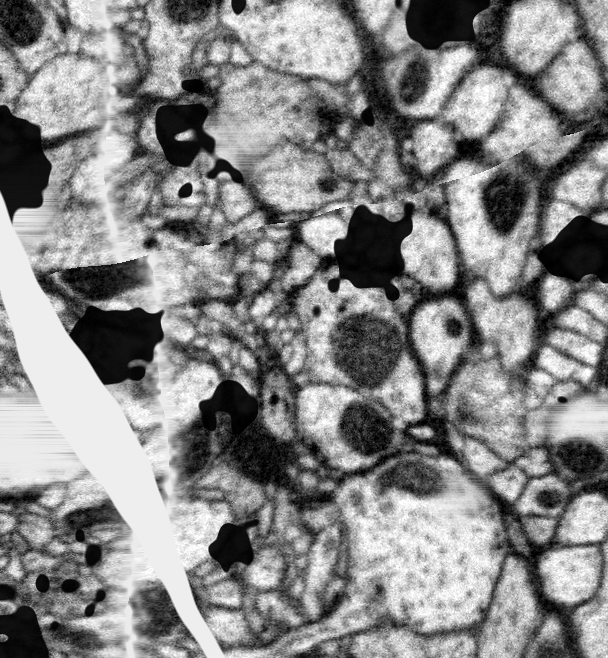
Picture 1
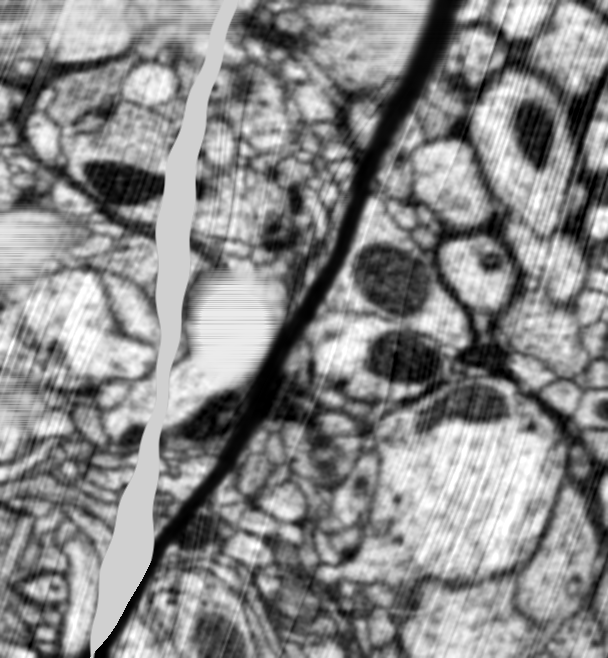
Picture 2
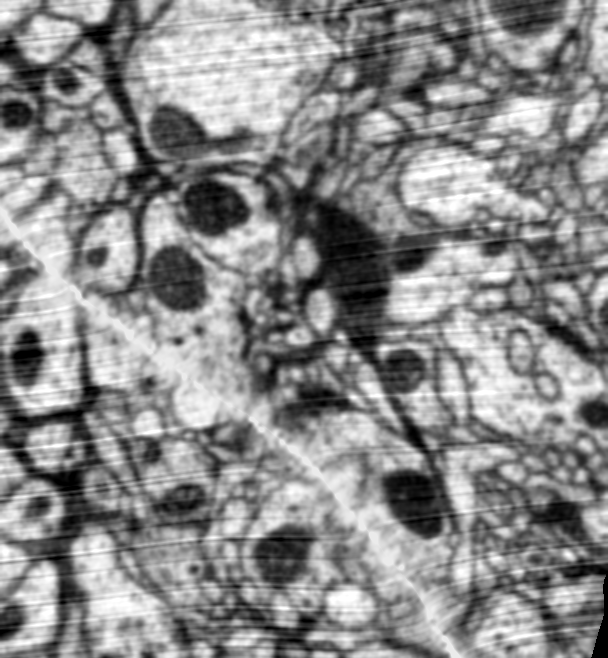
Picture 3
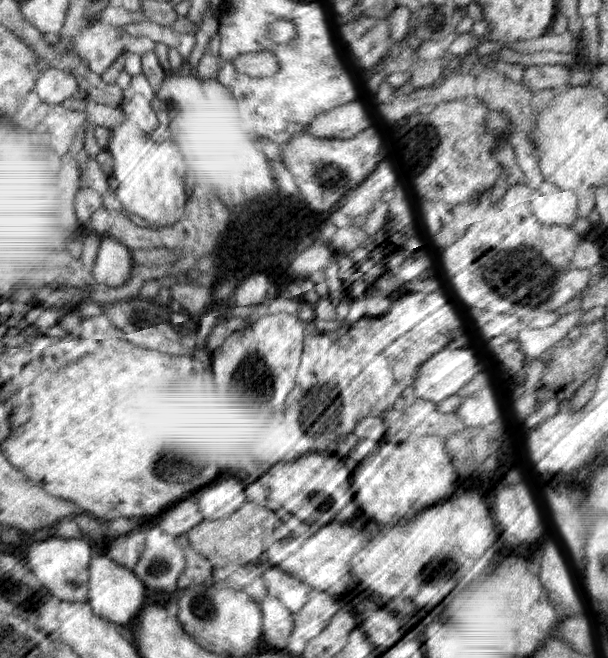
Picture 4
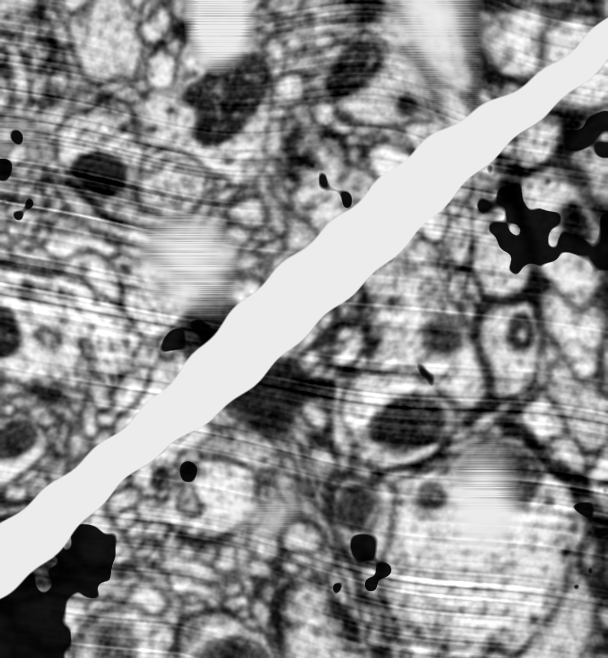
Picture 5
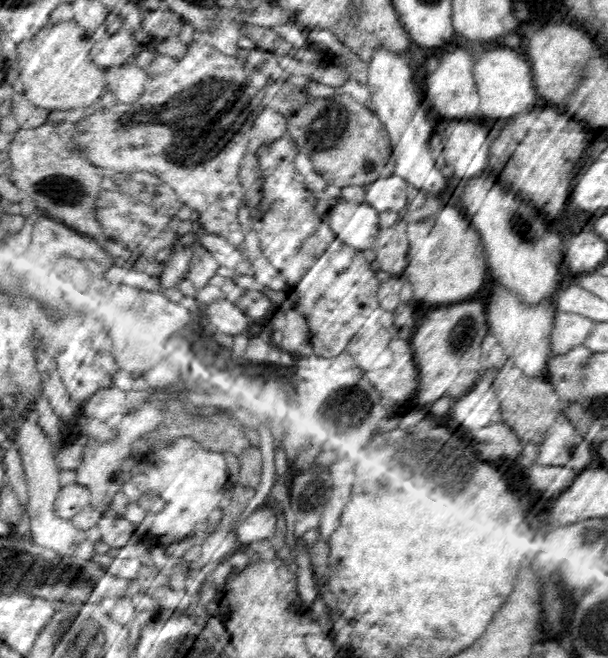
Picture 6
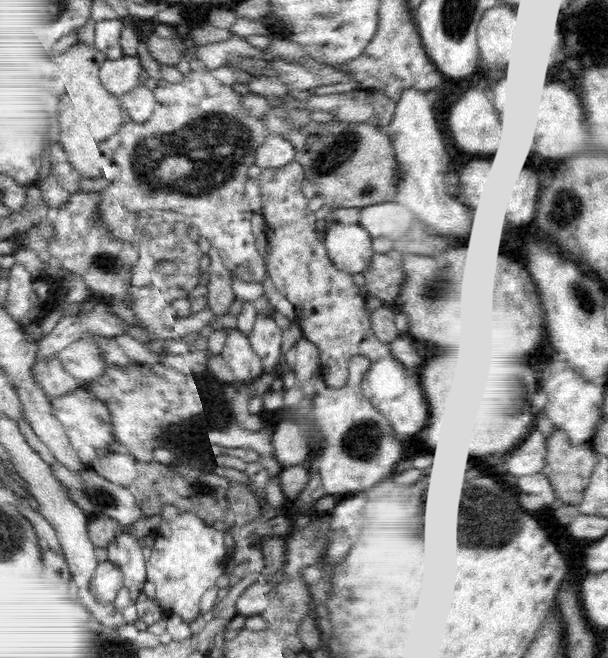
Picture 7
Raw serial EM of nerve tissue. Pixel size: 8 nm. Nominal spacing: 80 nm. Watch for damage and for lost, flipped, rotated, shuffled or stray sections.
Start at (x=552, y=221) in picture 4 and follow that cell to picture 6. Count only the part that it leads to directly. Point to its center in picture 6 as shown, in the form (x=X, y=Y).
(x=125, y=81)

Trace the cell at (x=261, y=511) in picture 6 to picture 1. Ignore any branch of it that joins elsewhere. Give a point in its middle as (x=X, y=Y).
(x=265, y=572)

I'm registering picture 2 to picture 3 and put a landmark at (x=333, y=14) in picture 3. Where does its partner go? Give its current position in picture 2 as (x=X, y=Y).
(x=378, y=605)

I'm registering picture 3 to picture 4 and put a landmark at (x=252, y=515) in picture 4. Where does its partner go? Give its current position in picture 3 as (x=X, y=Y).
(x=102, y=183)

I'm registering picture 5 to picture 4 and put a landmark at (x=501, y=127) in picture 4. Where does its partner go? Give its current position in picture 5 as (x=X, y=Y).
(x=95, y=102)

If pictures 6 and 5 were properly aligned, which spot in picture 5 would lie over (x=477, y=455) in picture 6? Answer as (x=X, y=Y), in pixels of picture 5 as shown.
(x=542, y=465)

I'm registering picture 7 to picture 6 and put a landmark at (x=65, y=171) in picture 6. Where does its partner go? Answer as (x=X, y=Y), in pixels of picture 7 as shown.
(x=113, y=246)

